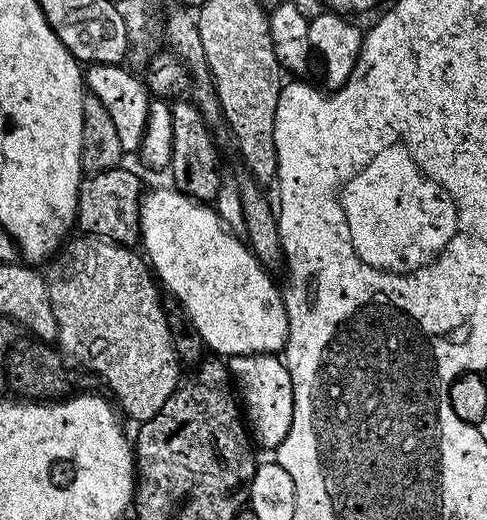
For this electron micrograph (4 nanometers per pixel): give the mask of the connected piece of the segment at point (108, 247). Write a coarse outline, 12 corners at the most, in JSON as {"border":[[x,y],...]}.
{"border":[[73,237],[46,270],[56,342],[133,423],[182,378],[147,261]]}

